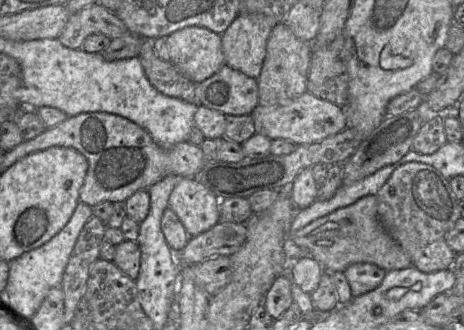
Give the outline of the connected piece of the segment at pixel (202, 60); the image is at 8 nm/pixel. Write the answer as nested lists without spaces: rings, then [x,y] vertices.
[[[199,26],[177,30],[167,38],[170,62],[196,84],[225,64],[221,35]]]

